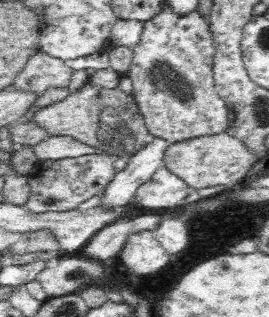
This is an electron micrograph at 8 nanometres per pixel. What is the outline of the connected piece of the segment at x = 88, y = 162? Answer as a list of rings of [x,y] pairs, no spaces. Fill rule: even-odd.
[[[111,153],[89,154],[81,157],[59,160],[41,160],[34,164],[34,171],[29,173],[31,195],[25,208],[35,213],[64,212],[80,209],[81,205],[92,201],[104,191],[106,185],[114,178],[115,156]]]

